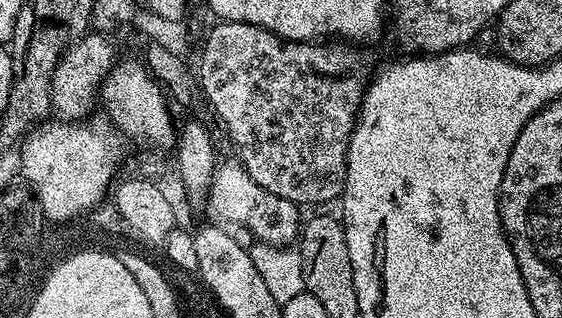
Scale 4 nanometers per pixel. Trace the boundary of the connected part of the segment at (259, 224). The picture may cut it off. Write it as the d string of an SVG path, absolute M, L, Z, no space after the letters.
M234 158L227 159L218 164L215 169L215 179L211 182L211 193L209 196L209 204L223 219L228 219L231 223L236 223L239 227L244 227L249 234L260 243L268 243L274 247L285 247L294 244L298 240L301 230L301 218L299 219L300 208L294 203L285 201L285 197L277 197L273 193L269 193L265 189L261 189L261 185L257 185L257 181L253 181L253 177L249 177L249 173L243 168L243 164Z

